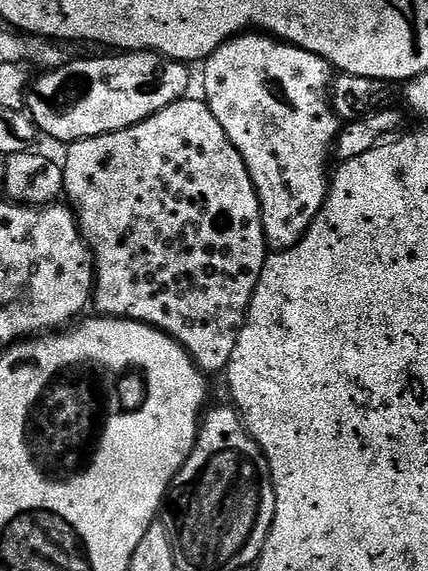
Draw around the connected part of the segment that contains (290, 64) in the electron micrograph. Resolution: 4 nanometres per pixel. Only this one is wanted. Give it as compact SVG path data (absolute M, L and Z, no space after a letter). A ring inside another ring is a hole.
M248 32L238 34L231 38L217 52L213 52L202 63L203 69L203 91L202 97L205 99L207 107L217 116L217 124L225 128L225 136L229 136L231 143L241 152L245 164L249 168L249 176L255 185L255 191L261 204L261 216L263 217L263 231L267 237L267 245L272 251L288 250L291 246L296 246L305 236L305 232L313 224L313 220L321 212L321 208L327 199L329 191L329 170L327 174L327 161L332 161L335 140L339 136L341 129L341 119L335 114L334 108L329 101L329 91L333 81L333 68L321 56L309 52L300 46L294 46L292 42L281 42L278 38L272 38L271 35L262 32Z

